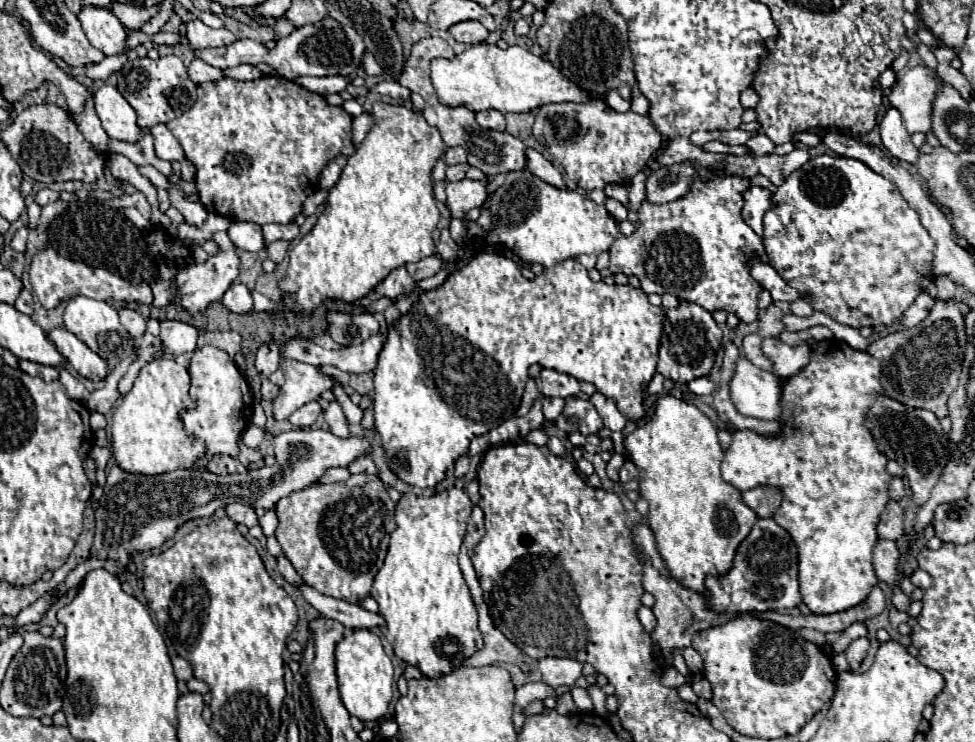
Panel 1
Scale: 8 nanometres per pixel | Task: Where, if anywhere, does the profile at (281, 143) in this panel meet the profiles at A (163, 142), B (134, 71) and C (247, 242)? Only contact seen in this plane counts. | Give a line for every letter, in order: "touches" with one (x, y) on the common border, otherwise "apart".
A: touches (176, 139)
B: touches (185, 110)
C: touches (247, 221)

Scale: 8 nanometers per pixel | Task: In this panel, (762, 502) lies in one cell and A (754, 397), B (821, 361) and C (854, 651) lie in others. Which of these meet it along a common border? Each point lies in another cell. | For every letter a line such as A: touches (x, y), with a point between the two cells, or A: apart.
A: apart
B: touches (771, 485)
C: apart

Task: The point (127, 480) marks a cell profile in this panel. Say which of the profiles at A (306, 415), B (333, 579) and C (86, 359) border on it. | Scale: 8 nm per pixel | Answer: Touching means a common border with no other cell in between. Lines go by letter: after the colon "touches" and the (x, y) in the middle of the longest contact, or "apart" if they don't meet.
A: touches (302, 427)
B: touches (292, 491)
C: apart

